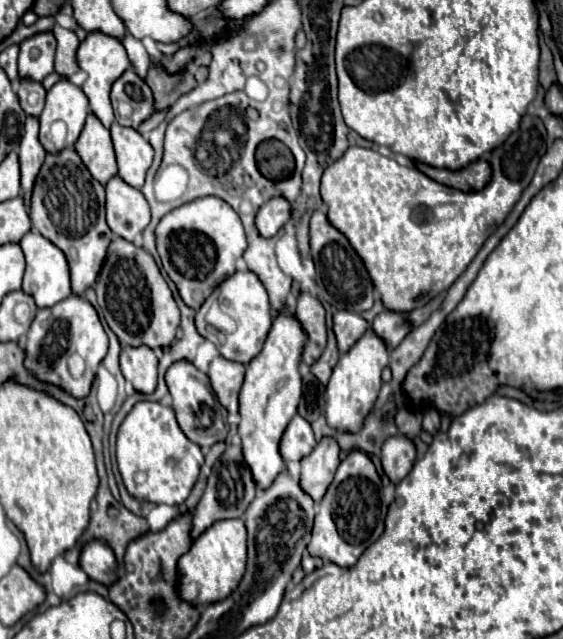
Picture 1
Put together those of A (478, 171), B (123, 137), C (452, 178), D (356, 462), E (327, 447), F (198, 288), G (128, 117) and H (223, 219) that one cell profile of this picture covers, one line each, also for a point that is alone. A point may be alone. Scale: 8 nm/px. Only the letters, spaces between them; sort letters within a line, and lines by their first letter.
A C
B
D
E
F H
G

